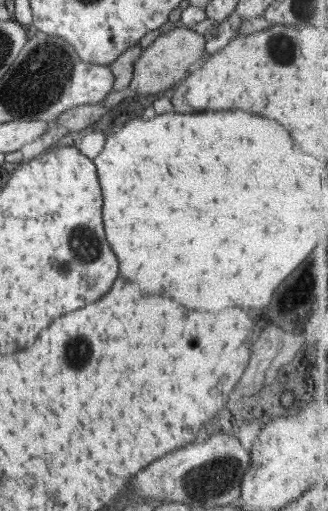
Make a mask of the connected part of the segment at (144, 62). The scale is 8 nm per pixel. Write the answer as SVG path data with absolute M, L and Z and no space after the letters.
M185 26L176 27L167 33L160 34L135 61L130 89L140 95L173 90L175 85L184 80L188 67L203 56L204 45L205 37Z

